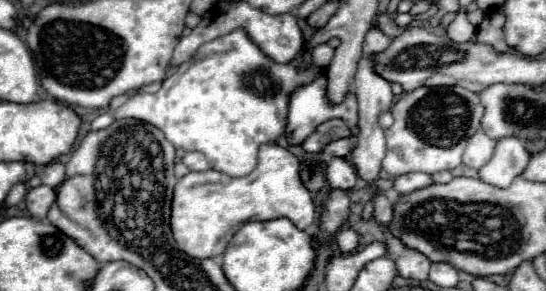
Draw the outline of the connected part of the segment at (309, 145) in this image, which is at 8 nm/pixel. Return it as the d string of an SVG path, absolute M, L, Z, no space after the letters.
M338 118L326 120L326 122L322 122L322 124L318 126L318 130L316 130L312 136L306 138L306 142L302 144L302 148L304 148L306 152L318 154L318 152L322 152L330 142L340 140L340 138L348 138L348 136L352 136L352 132L350 132L350 128L348 128L348 124L346 124L344 120L338 120Z

